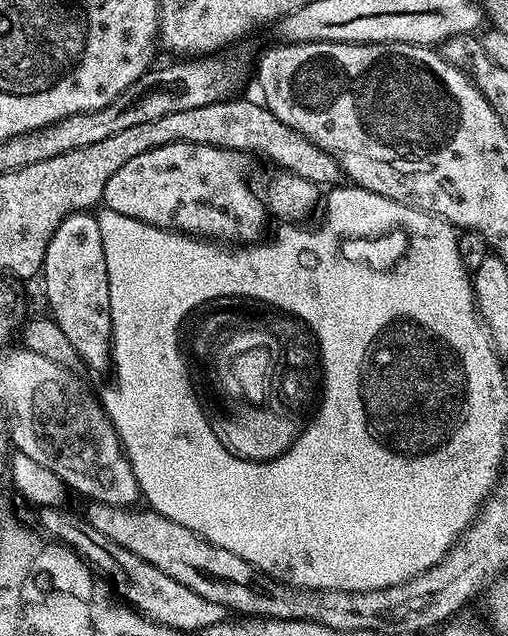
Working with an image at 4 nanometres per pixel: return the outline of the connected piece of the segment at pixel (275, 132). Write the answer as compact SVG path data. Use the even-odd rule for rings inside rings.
M240 97L227 102L216 102L207 105L206 108L172 112L170 116L160 116L158 120L150 120L148 123L156 128L158 142L164 146L175 142L189 142L190 144L217 146L223 150L246 151L253 155L260 153L277 162L289 175L296 174L298 177L304 177L317 184L341 181L342 171L335 158L324 154L298 132L280 122L259 101L256 101L257 103L247 102L246 99Z

